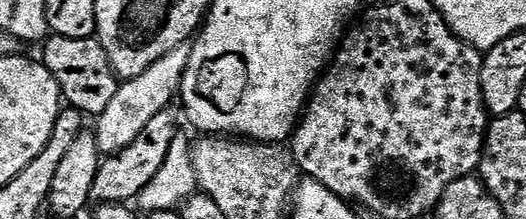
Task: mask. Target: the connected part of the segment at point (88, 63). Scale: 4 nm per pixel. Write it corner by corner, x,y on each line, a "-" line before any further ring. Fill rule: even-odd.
53,36
44,43
43,49
44,64
51,76
55,76
62,99
72,109
80,110
85,116
96,116
103,112
103,108
107,108
107,104
111,104
111,96
115,96
119,79
96,37
71,40

